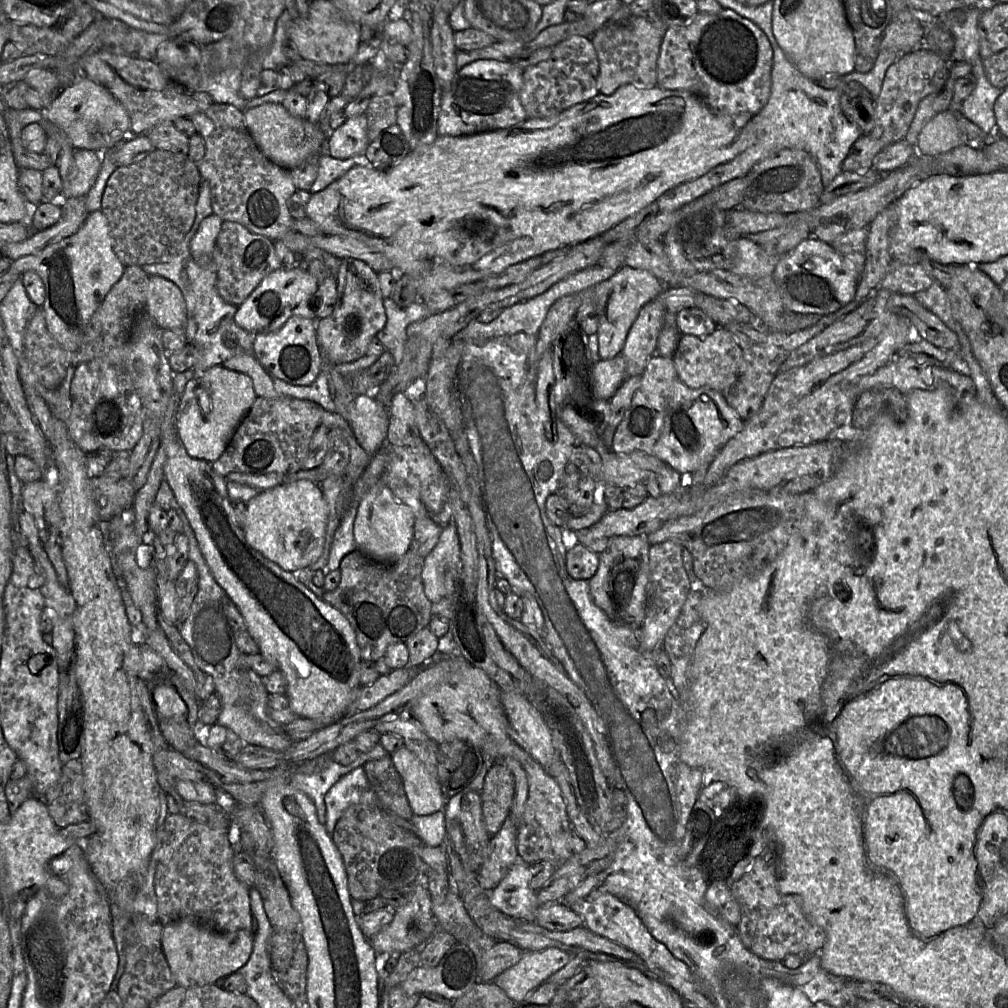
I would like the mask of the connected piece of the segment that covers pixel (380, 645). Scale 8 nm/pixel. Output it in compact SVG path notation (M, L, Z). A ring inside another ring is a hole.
M357 548L342 559L338 587L325 592L321 599L348 619L355 631L363 661L377 661L384 657L390 644L406 643L421 629L428 627L432 602L425 593L422 581L424 563L425 558L411 548L393 562L374 560Z

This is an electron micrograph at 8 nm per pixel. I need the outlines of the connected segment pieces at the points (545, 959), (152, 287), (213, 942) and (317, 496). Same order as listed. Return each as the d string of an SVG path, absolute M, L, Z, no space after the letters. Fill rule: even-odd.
M558 947L524 951L514 965L495 977L494 982L509 998L522 1001L563 968L571 957Z
M150 276L145 310L160 330L184 329L187 323L186 303L180 289L160 276Z
M182 919L163 925L162 950L176 985L188 989L193 986L215 984L218 979L226 978L240 970L249 960L253 949L253 939L252 931L242 929L233 932L218 932L193 919Z
M298 480L263 490L246 504L246 511L246 521L242 527L246 540L265 558L285 571L292 573L309 568L321 556L328 521L328 507L318 483Z

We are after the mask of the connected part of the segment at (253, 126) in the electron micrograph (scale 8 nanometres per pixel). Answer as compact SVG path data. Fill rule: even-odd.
M264 103L244 111L245 123L261 152L273 163L292 171L321 153L327 141L318 124L290 114L281 103Z

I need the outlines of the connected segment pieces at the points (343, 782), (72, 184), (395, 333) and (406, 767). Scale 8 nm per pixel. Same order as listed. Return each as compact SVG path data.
M358 766L342 776L326 793L326 821L324 827L328 833L333 833L335 825L343 812L354 804L368 807L379 806L363 766Z
M91 150L74 151L69 180L63 182L63 199L86 196L95 184L102 167L102 154Z
M388 297L383 299L383 305L387 320L384 328L377 333L376 337L394 356L396 364L399 364L408 340L407 327L430 316L431 312L420 300L402 308L391 297Z
M405 746L389 755L403 780L405 792L413 813L429 815L434 812L444 811L446 802L438 780L438 769L436 775L431 774L423 762Z

